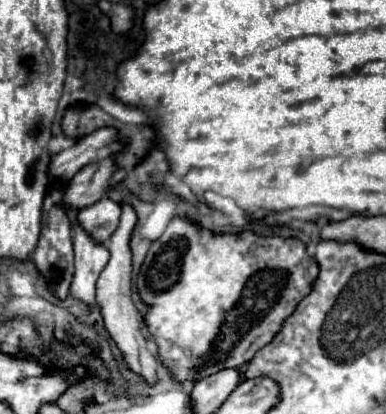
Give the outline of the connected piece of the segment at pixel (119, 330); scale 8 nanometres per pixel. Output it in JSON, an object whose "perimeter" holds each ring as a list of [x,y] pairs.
{"perimeter":[[[123,203],[123,215],[121,215],[121,223],[115,229],[115,233],[111,235],[107,247],[111,253],[111,259],[107,263],[107,267],[103,269],[103,273],[99,275],[97,281],[97,303],[101,307],[103,319],[105,319],[105,327],[107,333],[115,339],[117,347],[121,349],[127,367],[131,367],[135,373],[143,375],[149,383],[157,381],[157,369],[159,369],[159,361],[155,357],[155,353],[151,351],[149,339],[147,339],[147,331],[143,327],[143,319],[135,309],[135,303],[131,299],[131,235],[133,229],[137,225],[137,213],[129,203]]]}

